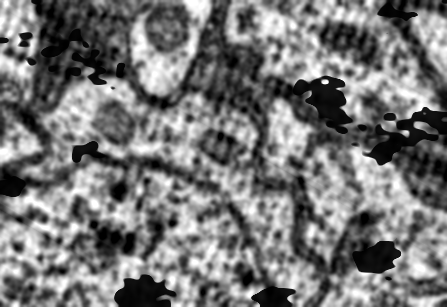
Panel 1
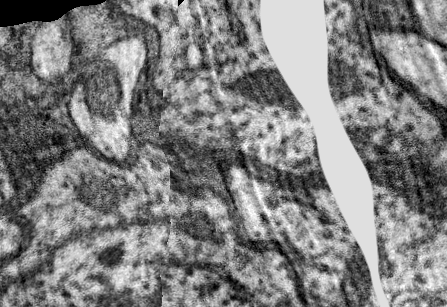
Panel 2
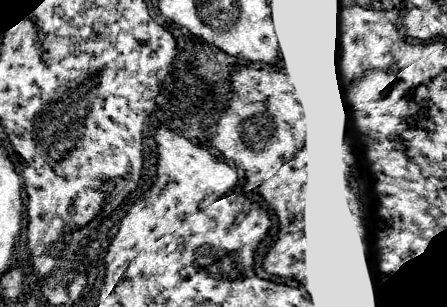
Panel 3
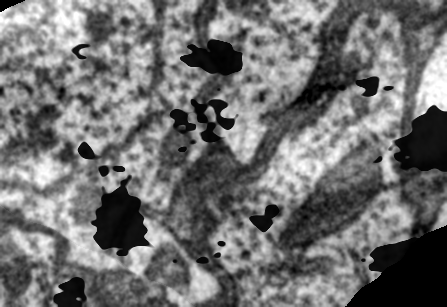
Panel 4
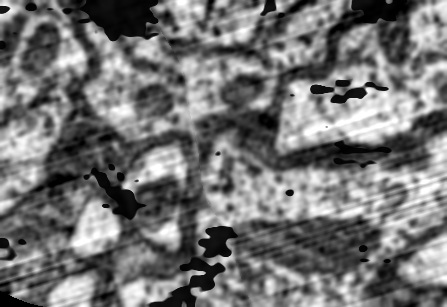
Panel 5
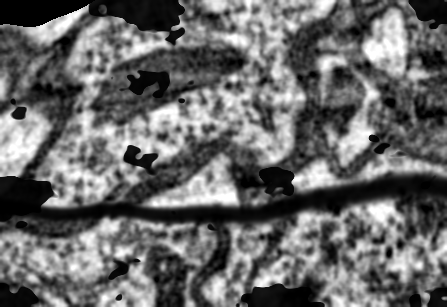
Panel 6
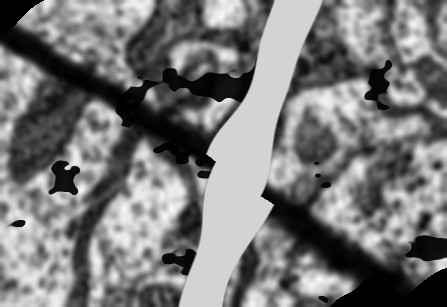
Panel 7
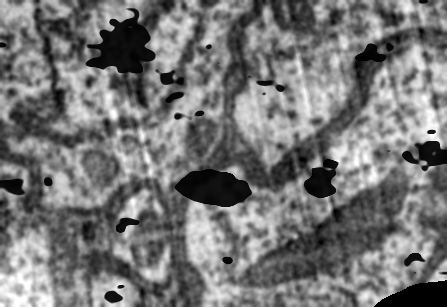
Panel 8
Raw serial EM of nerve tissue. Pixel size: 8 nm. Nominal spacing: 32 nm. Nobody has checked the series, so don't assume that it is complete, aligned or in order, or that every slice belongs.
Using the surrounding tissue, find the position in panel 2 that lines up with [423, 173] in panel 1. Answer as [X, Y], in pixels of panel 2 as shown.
[422, 182]

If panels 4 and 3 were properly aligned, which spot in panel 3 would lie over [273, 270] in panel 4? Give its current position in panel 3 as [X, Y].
[118, 34]

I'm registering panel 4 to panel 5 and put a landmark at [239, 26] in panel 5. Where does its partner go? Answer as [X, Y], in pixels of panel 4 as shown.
[128, 103]

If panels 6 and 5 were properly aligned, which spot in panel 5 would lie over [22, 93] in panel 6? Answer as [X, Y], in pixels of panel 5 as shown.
[439, 290]

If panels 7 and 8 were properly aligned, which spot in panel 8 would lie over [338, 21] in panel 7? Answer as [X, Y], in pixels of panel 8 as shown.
[41, 269]

